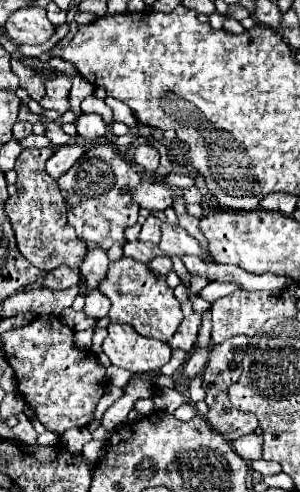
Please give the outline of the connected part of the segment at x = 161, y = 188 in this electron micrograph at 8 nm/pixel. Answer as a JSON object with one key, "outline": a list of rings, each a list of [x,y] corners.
{"outline":[[[143,180],[135,194],[133,194],[135,202],[145,208],[145,210],[165,210],[171,206],[173,202],[173,196],[171,196],[171,190],[165,186],[165,184],[159,184],[159,182],[153,182],[153,180]]]}

